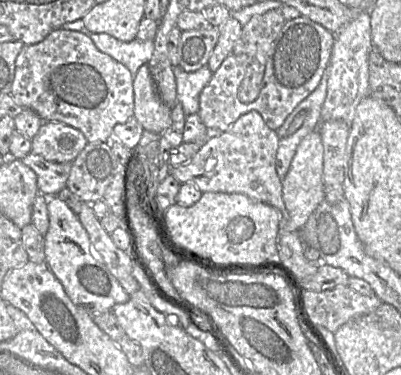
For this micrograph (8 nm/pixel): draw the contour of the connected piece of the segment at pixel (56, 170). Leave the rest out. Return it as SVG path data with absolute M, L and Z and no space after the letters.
M32 152L21 161L35 172L40 193L57 195L61 189L67 187L72 163L49 162Z

